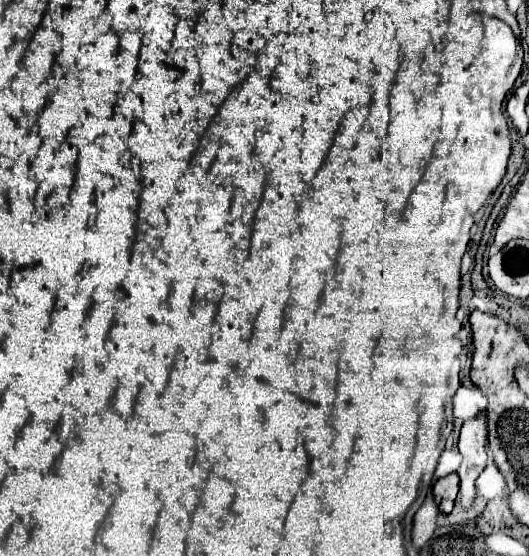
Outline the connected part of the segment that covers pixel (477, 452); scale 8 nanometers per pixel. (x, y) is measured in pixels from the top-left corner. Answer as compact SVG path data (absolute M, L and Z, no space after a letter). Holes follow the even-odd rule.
M485 413L467 419L459 435L459 451L463 455L461 467L457 471L459 483L459 501L467 507L475 499L475 479L485 469L487 463L487 417ZM477 473L477 475L475 475Z

